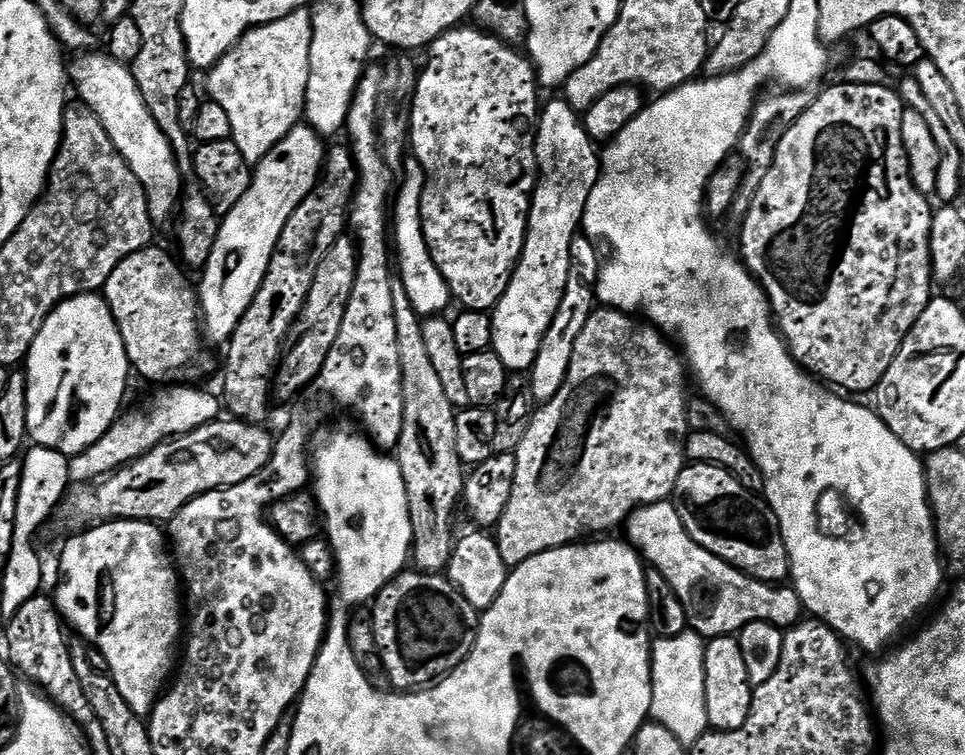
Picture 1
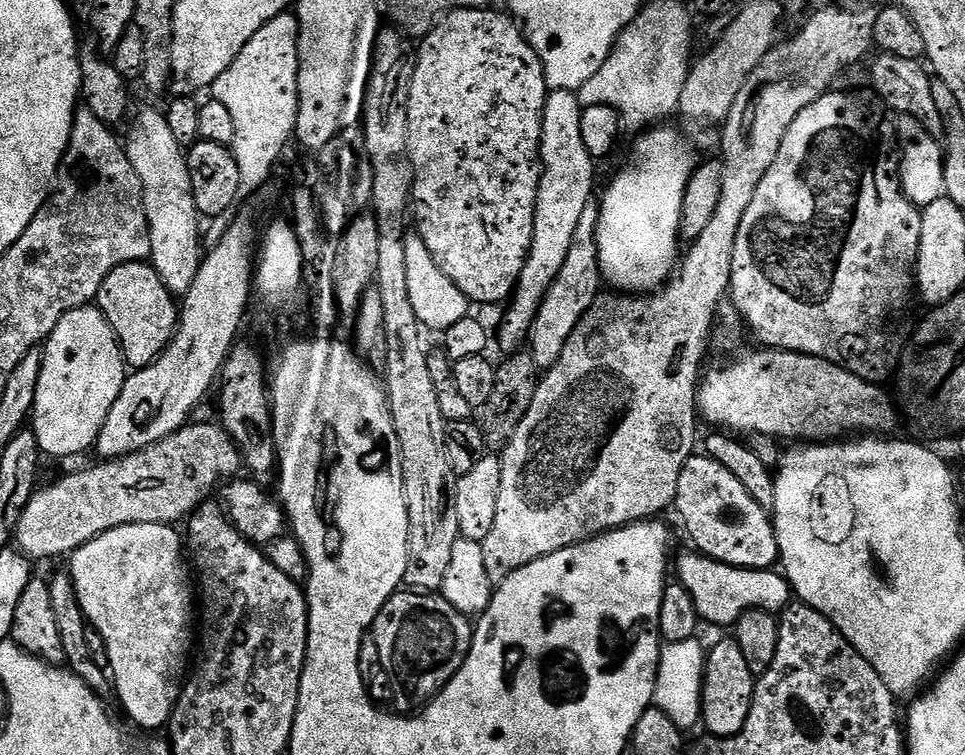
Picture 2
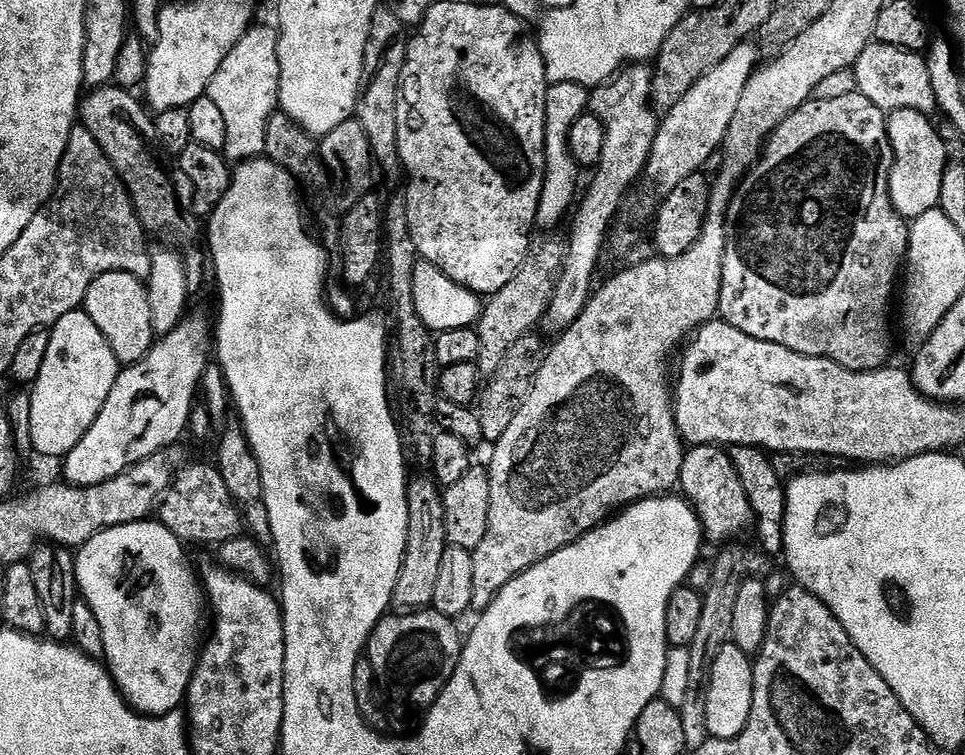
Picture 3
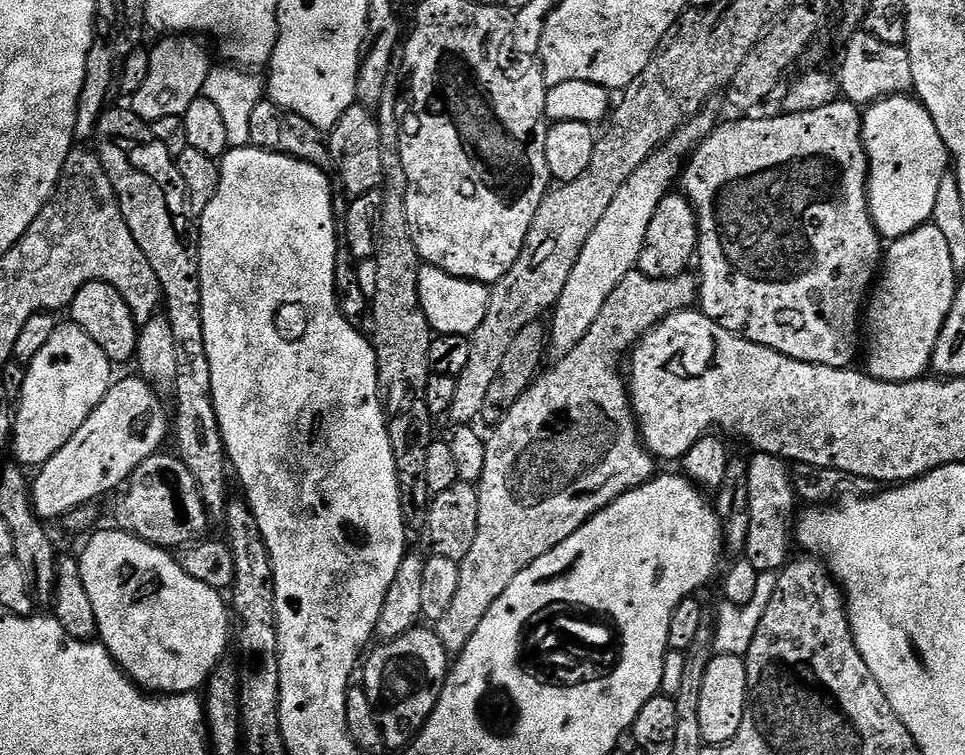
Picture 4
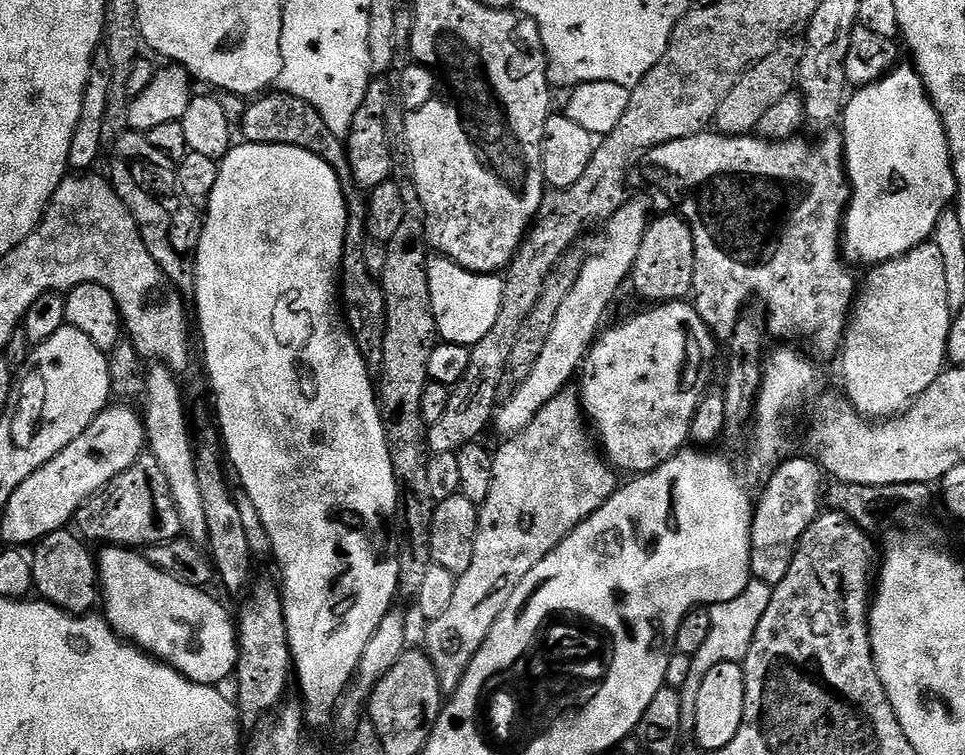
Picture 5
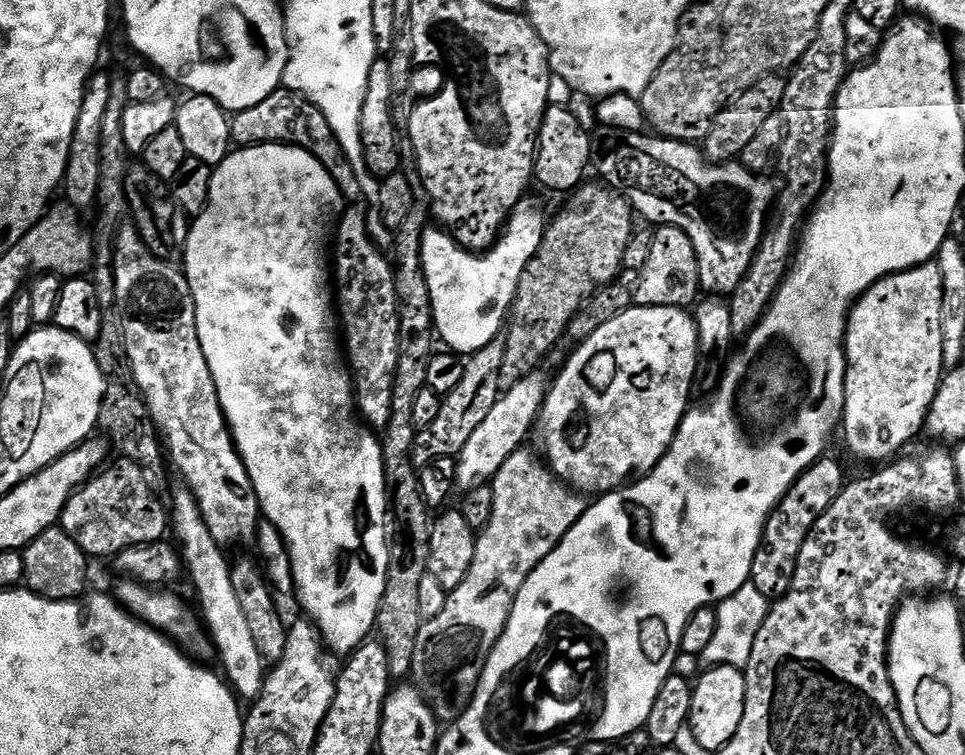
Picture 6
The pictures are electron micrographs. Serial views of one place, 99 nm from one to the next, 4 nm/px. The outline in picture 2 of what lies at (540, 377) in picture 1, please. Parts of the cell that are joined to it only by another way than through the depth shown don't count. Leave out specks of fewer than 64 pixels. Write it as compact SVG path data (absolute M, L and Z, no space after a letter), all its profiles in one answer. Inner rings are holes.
M595 203L588 204L586 210L582 210L578 230L574 230L570 250L566 250L562 270L558 270L550 290L544 295L543 302L540 303L540 309L532 323L532 331L529 332L526 341L537 369L552 368L554 362L558 362L558 358L562 358L562 349L566 347L570 334L574 334L574 330L582 322L586 310L590 310L596 297L601 295L602 273L598 258L598 246L596 245L596 227L599 221L599 207Z

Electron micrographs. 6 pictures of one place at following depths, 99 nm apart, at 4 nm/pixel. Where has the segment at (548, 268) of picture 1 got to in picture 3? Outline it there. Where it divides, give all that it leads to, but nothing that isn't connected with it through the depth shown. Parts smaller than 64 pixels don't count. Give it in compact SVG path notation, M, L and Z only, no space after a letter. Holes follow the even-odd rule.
M562 82L561 84L553 84L548 89L546 94L546 146L544 147L546 170L544 171L542 198L538 204L538 214L536 215L537 229L556 230L556 227L563 222L564 215L568 211L569 215L577 203L576 187L580 184L582 169L570 154L568 139L570 138L570 126L574 126L574 122L578 122L578 118L585 115L589 108L589 89L580 84Z

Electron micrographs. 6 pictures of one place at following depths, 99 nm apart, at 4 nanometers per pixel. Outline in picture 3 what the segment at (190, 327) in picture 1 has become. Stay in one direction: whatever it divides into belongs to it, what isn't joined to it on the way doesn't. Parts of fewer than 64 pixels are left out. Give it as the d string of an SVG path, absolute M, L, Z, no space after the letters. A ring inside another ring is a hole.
M107 272L94 278L84 289L82 311L102 330L106 342L110 342L110 350L114 350L114 358L122 366L137 364L152 349L156 331L152 325L148 289L141 277Z

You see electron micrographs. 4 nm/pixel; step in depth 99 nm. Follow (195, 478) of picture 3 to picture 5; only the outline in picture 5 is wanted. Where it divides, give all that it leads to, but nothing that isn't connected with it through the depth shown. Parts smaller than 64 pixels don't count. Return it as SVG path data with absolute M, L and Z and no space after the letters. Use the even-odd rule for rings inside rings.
M141 454L126 471L118 474L118 478L110 481L98 496L90 497L76 511L74 524L85 541L101 540L99 543L104 546L136 550L165 544L184 532L184 523L170 494L166 473L150 454Z

